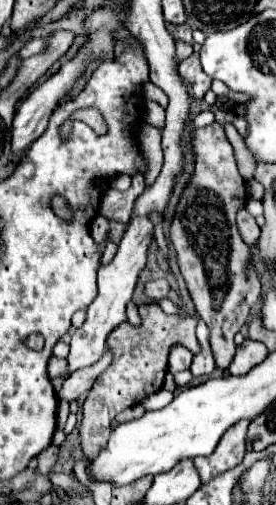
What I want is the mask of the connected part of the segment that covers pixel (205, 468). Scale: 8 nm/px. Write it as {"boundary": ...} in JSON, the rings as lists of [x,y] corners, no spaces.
{"boundary":[[[249,420],[237,422],[237,426],[229,428],[229,432],[223,434],[221,442],[217,444],[217,450],[209,458],[193,458],[193,464],[195,464],[203,484],[209,482],[211,476],[233,470],[235,466],[239,466],[243,462],[247,426],[249,426]]]}

